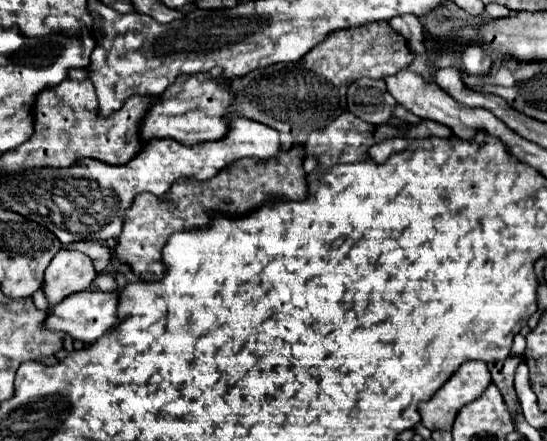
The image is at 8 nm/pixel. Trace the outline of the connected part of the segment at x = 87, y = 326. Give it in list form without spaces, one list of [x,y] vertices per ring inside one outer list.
[[[77,292],[65,298],[65,302],[57,304],[51,308],[51,318],[47,320],[47,326],[51,330],[61,330],[67,332],[71,338],[81,340],[85,344],[95,342],[101,338],[107,330],[117,326],[117,302],[119,302],[119,292]]]

